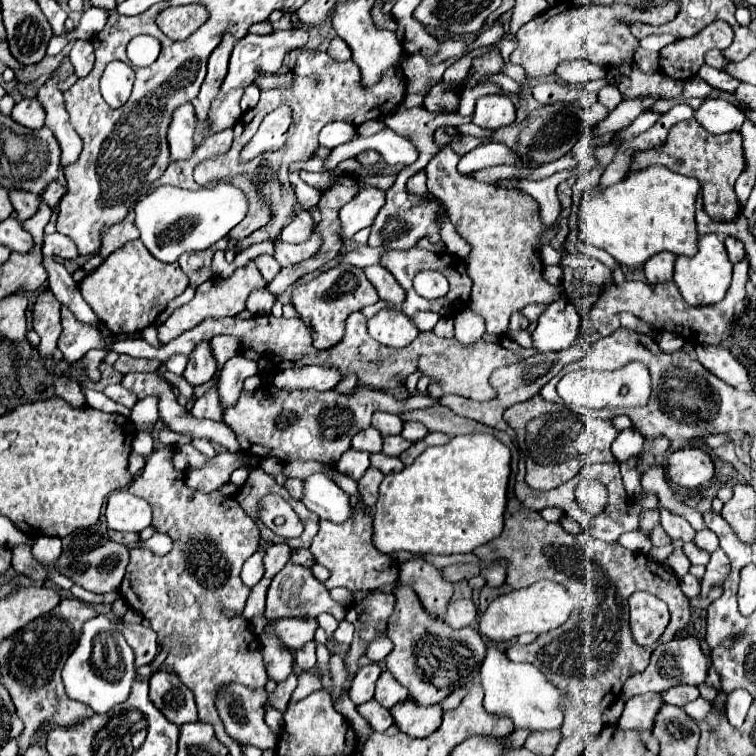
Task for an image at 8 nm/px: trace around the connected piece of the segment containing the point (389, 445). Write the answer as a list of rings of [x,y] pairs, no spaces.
[[[384,436],[382,452],[384,452],[386,456],[400,456],[408,446],[410,446],[410,442],[404,440],[402,436]]]

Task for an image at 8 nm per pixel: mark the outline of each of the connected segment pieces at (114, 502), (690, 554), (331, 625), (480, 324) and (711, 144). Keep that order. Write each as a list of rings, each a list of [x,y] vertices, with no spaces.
[[[116,490],[106,502],[108,528],[120,532],[142,532],[152,520],[150,504],[144,498],[130,494],[128,490]]]
[[[692,542],[684,544],[684,546],[682,546],[682,550],[684,550],[686,558],[688,558],[692,564],[702,564],[702,566],[706,566],[706,564],[708,564],[708,560],[710,560],[710,554],[708,554],[708,552],[704,552],[704,550],[700,550],[700,548],[696,548]]]
[[[320,614],[320,616],[318,616],[318,622],[320,622],[320,628],[324,628],[326,638],[328,638],[330,642],[334,642],[334,630],[336,630],[336,626],[338,626],[336,618],[334,618],[334,616],[328,616],[328,614]]]
[[[464,308],[462,312],[458,312],[452,320],[454,320],[456,340],[462,342],[462,344],[474,344],[486,332],[482,316],[478,316],[476,312],[472,312],[470,308]]]
[[[694,118],[678,122],[670,130],[664,146],[636,154],[636,158],[632,160],[632,170],[642,166],[646,168],[650,164],[662,164],[674,172],[698,178],[704,192],[704,210],[714,222],[728,222],[738,216],[740,208],[738,208],[738,202],[734,200],[734,182],[744,170],[744,152],[742,152],[740,132],[726,132],[726,134],[714,136],[706,132]]]

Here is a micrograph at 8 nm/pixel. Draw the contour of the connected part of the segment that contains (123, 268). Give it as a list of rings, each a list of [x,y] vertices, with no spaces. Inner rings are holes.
[[[132,240],[124,248],[112,252],[98,272],[86,276],[86,282],[80,284],[80,292],[112,334],[134,334],[144,330],[148,324],[154,324],[166,304],[182,294],[186,286],[188,276],[180,270],[178,262],[162,264],[150,256],[140,240]]]

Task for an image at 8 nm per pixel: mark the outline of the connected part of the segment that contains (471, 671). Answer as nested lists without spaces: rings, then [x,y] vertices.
[[[398,584],[394,588],[394,612],[388,620],[388,638],[394,642],[394,650],[386,656],[386,666],[392,676],[410,692],[410,698],[422,706],[442,702],[454,688],[474,680],[486,656],[486,644],[474,628],[452,630],[442,620],[426,616],[418,596],[410,586]]]

